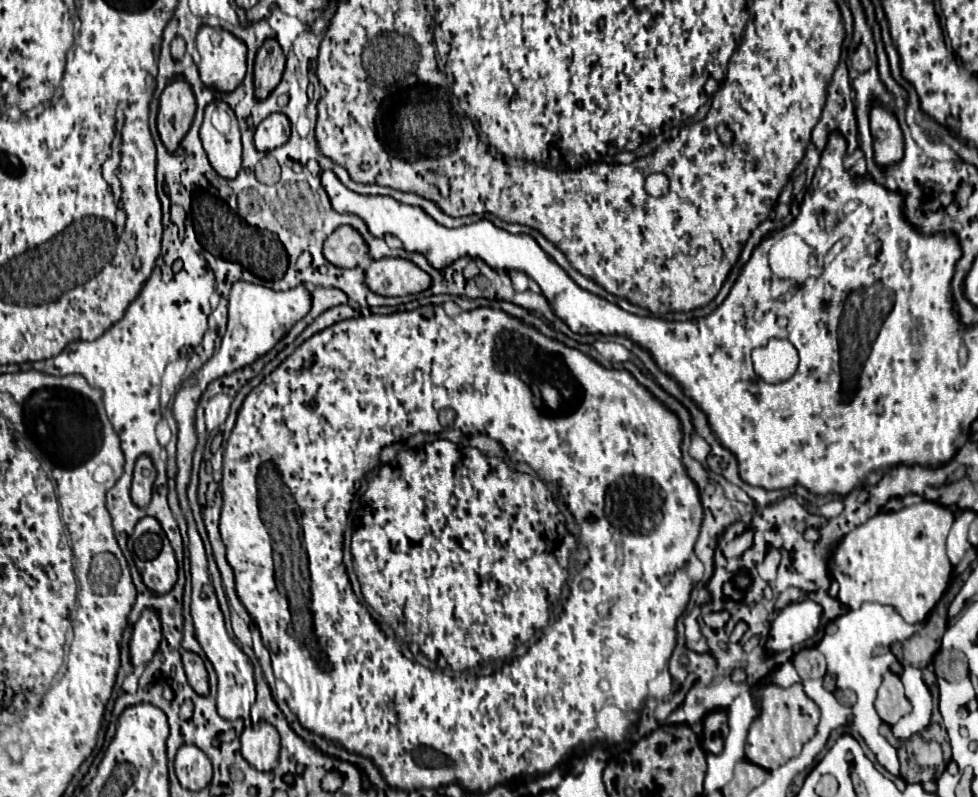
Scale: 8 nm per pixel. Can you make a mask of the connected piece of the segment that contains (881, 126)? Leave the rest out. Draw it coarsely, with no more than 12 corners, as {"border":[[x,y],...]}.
{"border":[[874,104],[874,160],[888,168],[904,158],[902,130],[892,112]]}

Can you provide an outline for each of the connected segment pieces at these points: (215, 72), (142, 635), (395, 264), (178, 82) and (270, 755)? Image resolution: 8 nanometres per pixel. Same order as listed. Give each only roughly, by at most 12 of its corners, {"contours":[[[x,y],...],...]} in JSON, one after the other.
{"contours":[[[202,26],[198,70],[206,88],[228,94],[246,76],[246,46]],[[144,608],[130,640],[142,670],[160,646],[160,616]],[[380,258],[366,286],[380,296],[406,296],[430,276],[404,258]],[[182,78],[160,96],[158,132],[168,152],[188,134],[196,100]],[[268,722],[248,726],[242,756],[260,772],[280,758],[280,734]]]}

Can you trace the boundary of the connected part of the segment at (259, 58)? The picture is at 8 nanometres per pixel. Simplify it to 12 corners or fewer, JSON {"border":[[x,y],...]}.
{"border":[[266,40],[254,64],[258,100],[280,84],[286,56],[278,40]]}

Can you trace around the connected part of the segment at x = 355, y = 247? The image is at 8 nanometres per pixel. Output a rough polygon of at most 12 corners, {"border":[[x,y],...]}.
{"border":[[350,226],[324,242],[324,258],[338,268],[358,266],[368,248]]}

